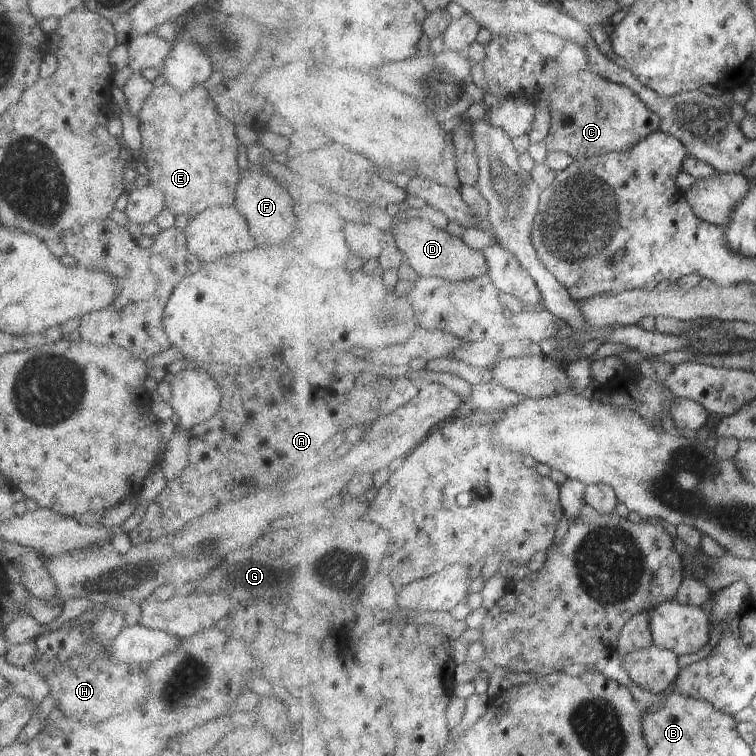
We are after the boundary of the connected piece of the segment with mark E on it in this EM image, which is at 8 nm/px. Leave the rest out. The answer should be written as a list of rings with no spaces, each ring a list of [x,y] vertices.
[[[169,85],[154,87],[140,110],[139,119],[142,149],[147,154],[144,163],[149,172],[147,177],[150,185],[165,195],[166,209],[175,216],[184,214],[194,218],[202,210],[234,202],[236,184],[240,180],[237,164],[240,142],[235,134],[237,123],[231,123],[218,112],[209,92],[202,85],[184,93],[177,92]]]

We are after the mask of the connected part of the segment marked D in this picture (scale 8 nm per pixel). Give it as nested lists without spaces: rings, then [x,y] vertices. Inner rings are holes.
[[[427,216],[403,219],[392,228],[392,236],[420,278],[441,277],[448,281],[466,281],[490,274],[484,252],[471,248],[462,237],[452,236],[447,229],[434,226]]]

